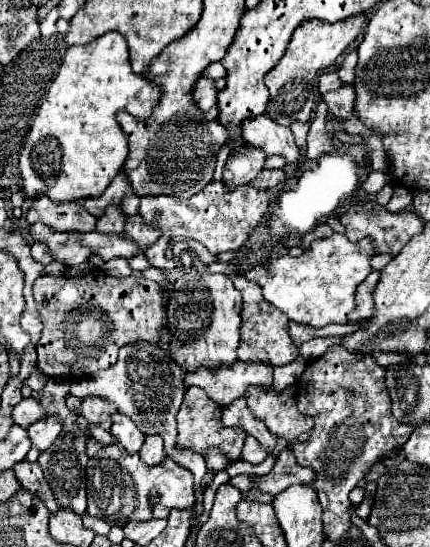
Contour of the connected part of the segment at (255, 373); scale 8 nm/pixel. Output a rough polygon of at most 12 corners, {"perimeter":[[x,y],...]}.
{"perimeter":[[235,361],[221,375],[197,369],[197,385],[219,405],[243,397],[249,387],[271,389],[273,367]]}

